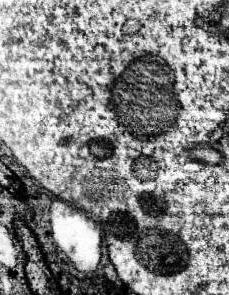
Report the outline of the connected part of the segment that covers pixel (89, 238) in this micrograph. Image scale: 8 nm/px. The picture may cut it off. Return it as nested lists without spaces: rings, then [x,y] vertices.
[[[62,199],[52,201],[50,223],[54,243],[74,267],[78,271],[96,271],[102,251],[100,227],[84,211]]]

